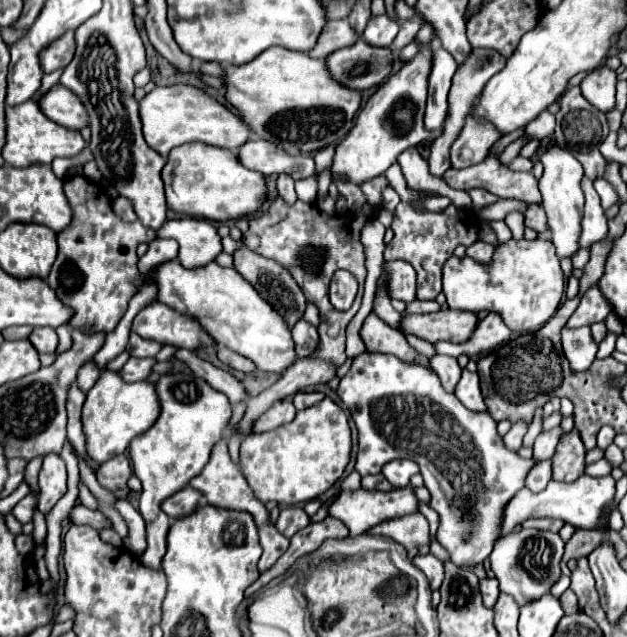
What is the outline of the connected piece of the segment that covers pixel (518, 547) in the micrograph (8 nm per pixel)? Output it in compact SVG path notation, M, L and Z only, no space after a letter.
M522 528L520 532L510 532L506 538L496 540L490 554L492 572L500 582L500 590L510 594L518 606L526 606L544 594L558 582L562 576L560 560L564 556L566 542L556 532L542 532L534 528Z

